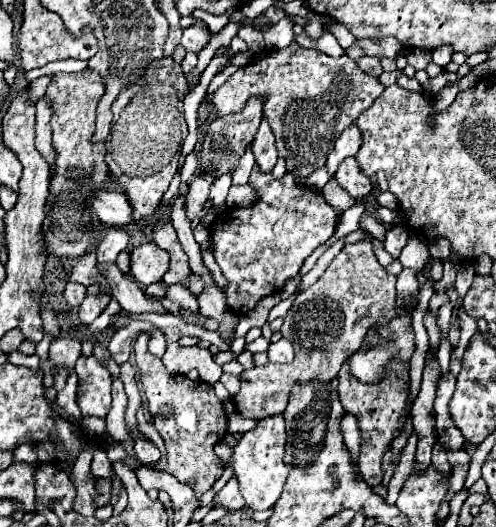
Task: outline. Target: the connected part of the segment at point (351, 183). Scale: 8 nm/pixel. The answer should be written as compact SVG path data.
M355 157L345 159L345 161L339 165L335 177L337 177L337 183L339 183L353 199L363 199L363 197L373 189L373 187L371 187L371 179L361 173L361 167L357 165L357 159L355 159Z

